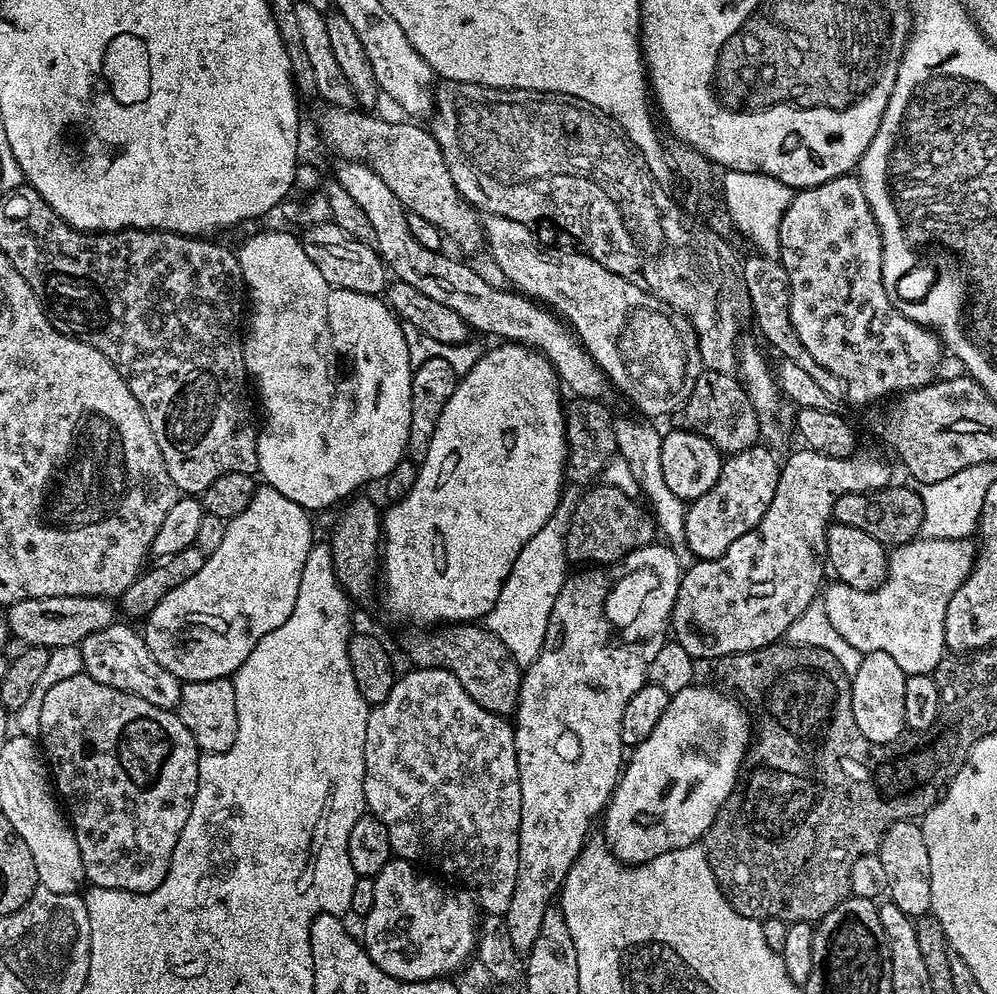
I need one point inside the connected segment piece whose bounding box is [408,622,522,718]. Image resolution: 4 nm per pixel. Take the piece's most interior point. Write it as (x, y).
(486, 670)

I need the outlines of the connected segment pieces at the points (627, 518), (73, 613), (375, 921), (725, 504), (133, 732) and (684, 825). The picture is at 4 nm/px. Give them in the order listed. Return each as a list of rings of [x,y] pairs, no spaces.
[[[612,484],[589,487],[579,497],[576,509],[570,518],[566,534],[566,554],[569,561],[580,566],[612,566],[623,561],[628,552],[645,548],[658,536],[658,527],[653,513],[639,499],[631,500],[620,488]]]
[[[59,596],[58,598],[34,598],[19,600],[7,605],[8,630],[13,637],[21,640],[21,645],[33,648],[53,649],[58,646],[79,646],[90,634],[105,630],[117,619],[118,608],[107,596]]]
[[[393,858],[374,877],[374,906],[363,917],[362,943],[368,957],[384,972],[393,974],[431,974],[436,978],[448,978],[459,973],[473,959],[478,935],[478,905],[471,892],[455,892],[419,872],[415,863]]]
[[[753,446],[741,452],[731,453],[721,463],[718,482],[706,490],[697,500],[687,505],[684,517],[686,518],[686,538],[688,551],[693,557],[702,560],[718,558],[742,534],[751,528],[756,528],[762,522],[770,502],[774,502],[774,494],[778,490],[781,461],[771,447]]]
[[[81,674],[74,678],[66,678],[63,682],[57,684],[46,694],[46,699],[42,701],[42,722],[40,723],[40,735],[38,737],[39,747],[42,749],[42,755],[49,769],[51,779],[54,781],[55,791],[58,793],[59,799],[62,801],[63,811],[68,817],[68,823],[72,825],[72,831],[76,834],[78,842],[78,850],[81,851],[82,866],[84,867],[84,879],[89,885],[97,888],[113,888],[114,890],[122,890],[123,892],[153,892],[158,886],[162,886],[162,882],[166,878],[166,874],[170,870],[170,862],[174,854],[174,846],[178,842],[178,838],[182,834],[182,826],[186,826],[186,818],[190,818],[190,810],[194,806],[194,798],[198,790],[198,762],[202,755],[197,748],[194,738],[190,734],[190,730],[186,730],[186,726],[180,721],[179,715],[173,709],[159,708],[151,702],[146,702],[144,698],[140,698],[138,694],[124,693],[122,690],[115,689],[113,686],[106,686],[100,682],[96,682],[94,678]]]
[[[694,682],[686,690],[671,693],[666,714],[662,714],[658,726],[654,726],[650,738],[631,753],[616,781],[616,789],[612,791],[606,809],[606,840],[616,859],[625,865],[645,864],[658,858],[658,854],[693,847],[708,832],[720,807],[728,801],[729,794],[741,779],[754,740],[753,721],[752,724],[748,721],[747,714],[740,709],[741,701],[735,695],[700,683]]]

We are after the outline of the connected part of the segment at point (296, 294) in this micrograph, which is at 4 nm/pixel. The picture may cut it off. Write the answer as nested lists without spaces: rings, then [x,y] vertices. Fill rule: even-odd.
[[[260,232],[238,248],[238,255],[246,296],[250,301],[250,315],[246,320],[246,335],[243,337],[244,366],[248,369],[255,391],[256,388],[260,391],[260,400],[264,403],[265,420],[264,424],[262,420],[262,427],[256,438],[259,475],[264,475],[263,483],[267,487],[278,490],[278,494],[286,494],[290,502],[298,502],[298,506],[303,508],[315,510],[328,508],[331,504],[339,505],[353,494],[359,493],[356,491],[363,484],[368,484],[371,480],[383,481],[398,466],[400,460],[405,459],[410,434],[410,390],[414,367],[410,362],[406,339],[403,338],[402,323],[380,296],[358,294],[354,290],[335,288],[330,282],[326,282],[326,278],[322,278],[322,270],[318,270],[318,266],[314,266],[314,262],[306,254],[299,235],[291,236],[288,232]]]

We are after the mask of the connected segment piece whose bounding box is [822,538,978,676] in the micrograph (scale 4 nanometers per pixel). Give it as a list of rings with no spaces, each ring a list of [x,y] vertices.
[[[917,538],[911,540],[908,544],[897,544],[888,553],[888,576],[877,588],[872,588],[867,592],[866,590],[856,590],[854,586],[832,582],[832,585],[829,583],[827,587],[823,589],[822,603],[830,618],[830,622],[834,626],[834,630],[838,630],[838,634],[842,634],[842,638],[846,638],[846,642],[850,642],[850,646],[857,648],[860,653],[881,652],[882,654],[890,654],[890,658],[894,658],[894,662],[898,662],[898,666],[902,666],[905,676],[913,676],[914,674],[932,674],[935,673],[937,666],[939,666],[946,658],[946,649],[944,646],[946,606],[950,606],[950,598],[954,598],[954,590],[958,590],[958,586],[962,586],[962,582],[971,574],[972,566],[976,563],[977,555],[977,545],[968,538],[960,540],[929,540],[927,538]]]

